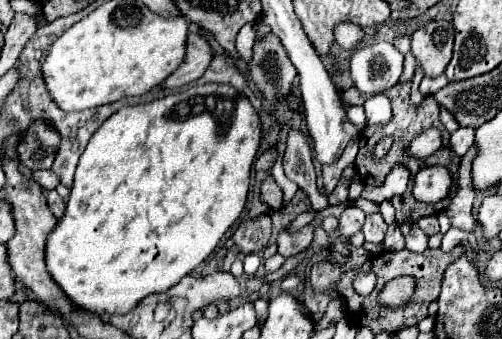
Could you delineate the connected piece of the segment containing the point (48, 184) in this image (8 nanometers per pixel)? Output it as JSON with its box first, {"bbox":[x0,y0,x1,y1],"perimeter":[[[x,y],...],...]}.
{"bbox":[33,170,59,190],"perimeter":[[[51,170],[33,172],[33,180],[37,180],[37,184],[41,184],[41,188],[45,188],[45,190],[53,190],[59,184],[57,174],[53,174]]]}

